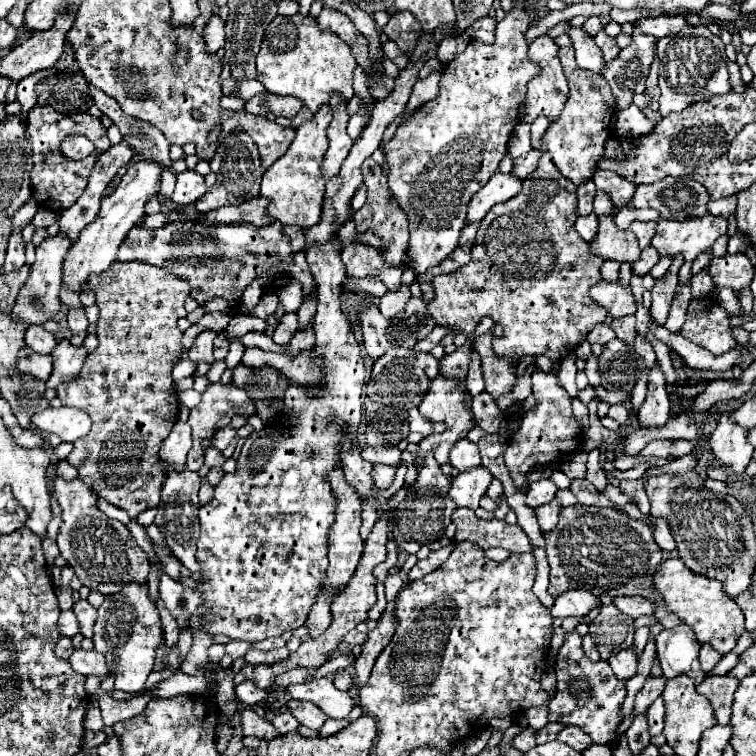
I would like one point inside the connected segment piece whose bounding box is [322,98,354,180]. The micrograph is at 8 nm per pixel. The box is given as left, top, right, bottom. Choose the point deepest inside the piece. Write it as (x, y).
(340, 142)

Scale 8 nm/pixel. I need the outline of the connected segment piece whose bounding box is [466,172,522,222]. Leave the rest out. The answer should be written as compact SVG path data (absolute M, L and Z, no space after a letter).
M496 172L490 176L490 180L482 186L482 192L474 194L474 200L470 200L468 204L468 222L476 222L482 220L486 216L486 212L498 204L498 202L506 202L512 196L516 196L522 190L522 180L516 178L512 172L504 174L504 172Z

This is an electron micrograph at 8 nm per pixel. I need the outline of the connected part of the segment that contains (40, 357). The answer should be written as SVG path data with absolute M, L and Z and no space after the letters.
M24 348L22 352L22 360L18 360L18 370L26 376L34 376L38 380L46 380L46 376L50 376L50 368L52 368L52 356L50 354L36 354L30 348Z

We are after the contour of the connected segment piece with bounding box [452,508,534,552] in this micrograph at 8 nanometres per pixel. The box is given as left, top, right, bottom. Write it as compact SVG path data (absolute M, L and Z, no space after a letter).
M456 508L452 512L452 524L456 524L454 542L472 542L480 548L504 548L508 552L532 552L526 532L504 520L480 520L468 508Z

